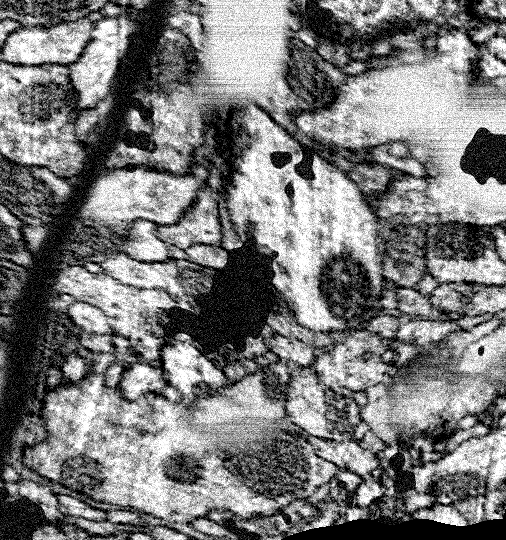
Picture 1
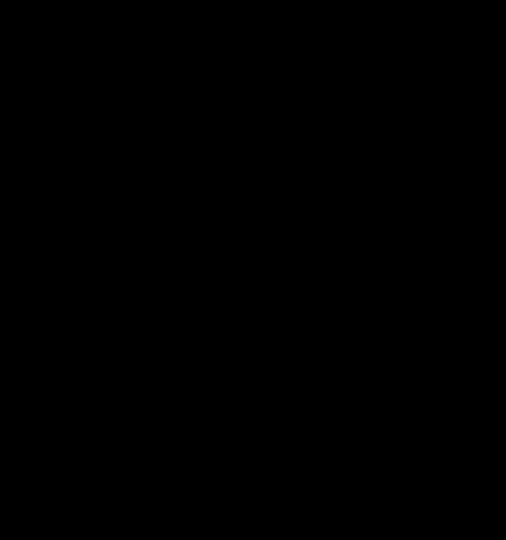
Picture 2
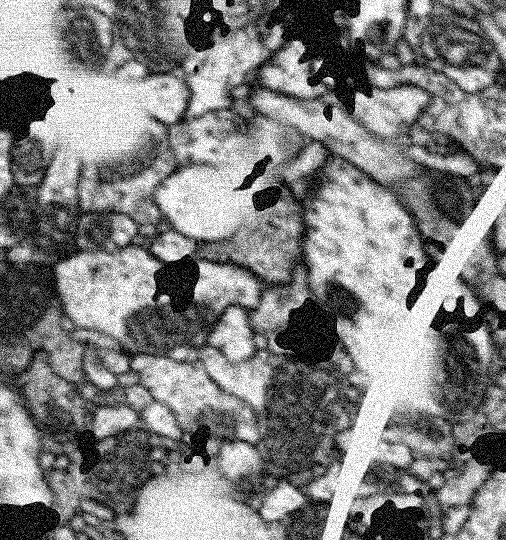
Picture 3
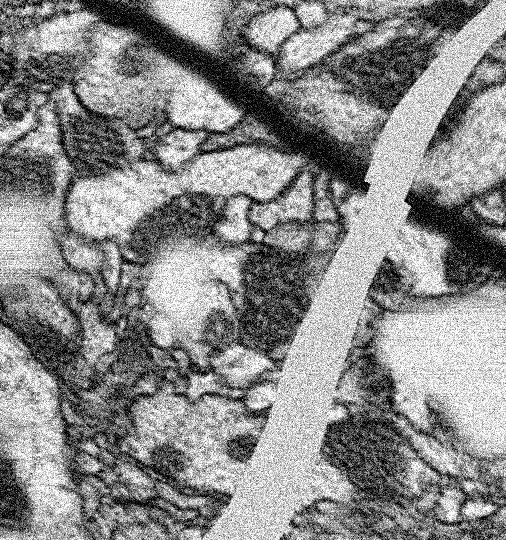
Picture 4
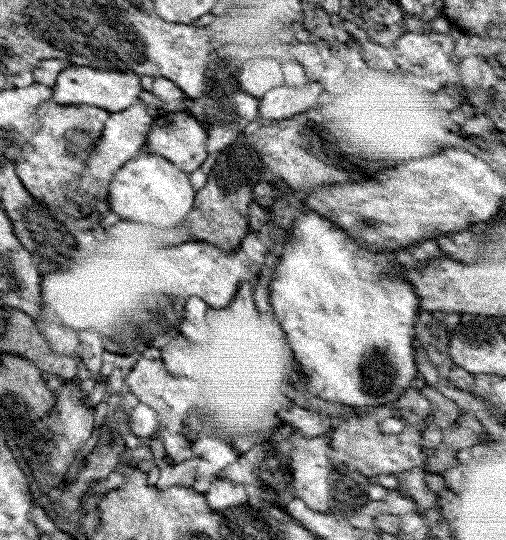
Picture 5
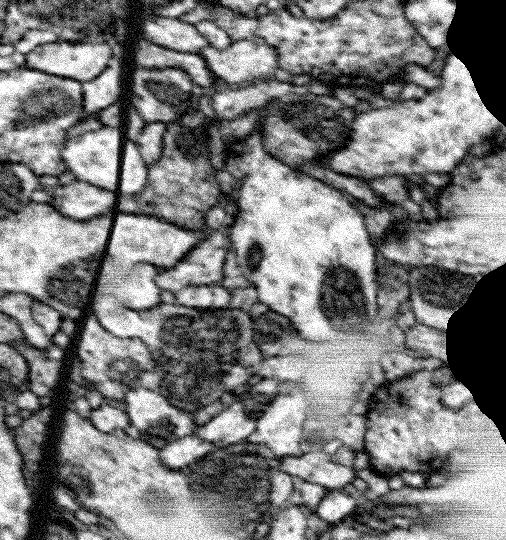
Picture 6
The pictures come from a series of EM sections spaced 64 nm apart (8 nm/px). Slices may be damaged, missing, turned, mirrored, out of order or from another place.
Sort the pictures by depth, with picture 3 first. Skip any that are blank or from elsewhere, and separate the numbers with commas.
3, 6, 1, 4, 5

